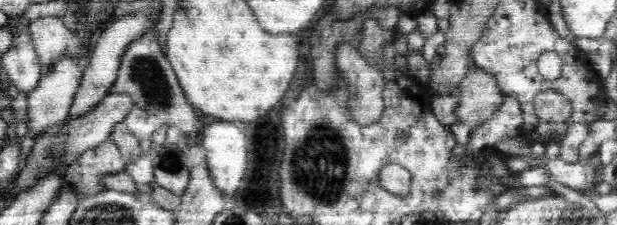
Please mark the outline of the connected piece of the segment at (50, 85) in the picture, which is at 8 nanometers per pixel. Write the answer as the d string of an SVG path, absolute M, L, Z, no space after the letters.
M73 53L63 54L63 58L51 66L48 75L43 76L39 80L39 84L28 93L28 111L26 118L28 119L28 130L33 136L39 136L41 132L61 124L65 118L68 118L73 97L77 93L77 89L82 77L85 64L83 60L71 58Z

